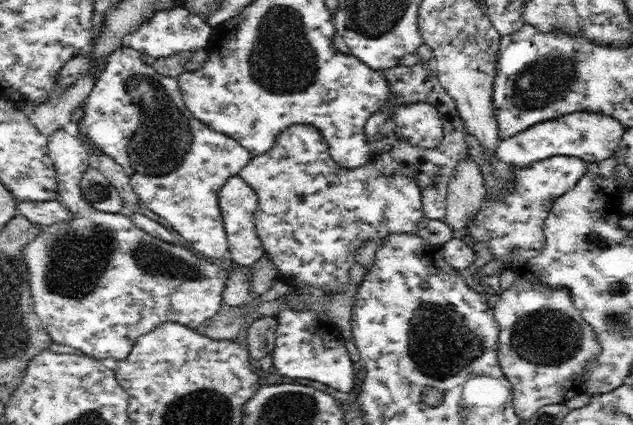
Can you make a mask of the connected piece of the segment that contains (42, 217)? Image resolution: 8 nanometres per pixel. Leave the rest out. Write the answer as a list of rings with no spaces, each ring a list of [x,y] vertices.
[[[52,200],[47,202],[28,202],[18,205],[20,214],[31,220],[33,223],[39,223],[42,226],[53,226],[63,221],[71,221],[74,212],[70,211],[61,201]]]

